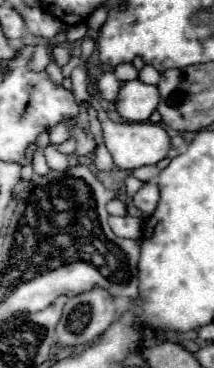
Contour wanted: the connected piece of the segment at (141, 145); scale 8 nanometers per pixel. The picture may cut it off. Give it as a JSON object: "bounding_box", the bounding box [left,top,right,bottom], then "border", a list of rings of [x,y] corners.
{"bounding_box":[98,110,170,170],"border":[[[98,110],[104,130],[104,142],[118,168],[134,170],[146,164],[158,164],[170,150],[170,136],[158,124],[114,124]]]}

